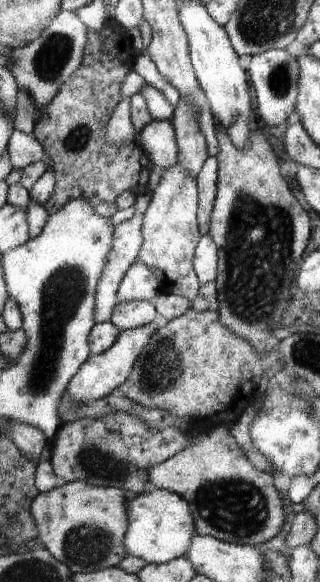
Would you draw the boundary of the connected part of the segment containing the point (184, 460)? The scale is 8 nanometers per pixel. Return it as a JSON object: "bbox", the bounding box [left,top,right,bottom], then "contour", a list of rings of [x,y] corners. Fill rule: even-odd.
{"bbox":[144,425,285,549],"contour":[[[223,425],[209,434],[187,432],[183,449],[144,472],[149,486],[169,490],[185,500],[197,535],[261,549],[281,529],[285,501],[276,492],[272,476],[251,467]]]}

